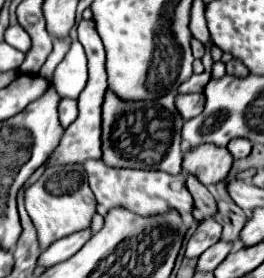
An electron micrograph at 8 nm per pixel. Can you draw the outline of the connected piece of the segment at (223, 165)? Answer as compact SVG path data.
M202 143L198 147L184 149L182 171L198 177L206 187L216 185L226 179L232 167L232 155L228 155L226 147L214 147L212 143Z

